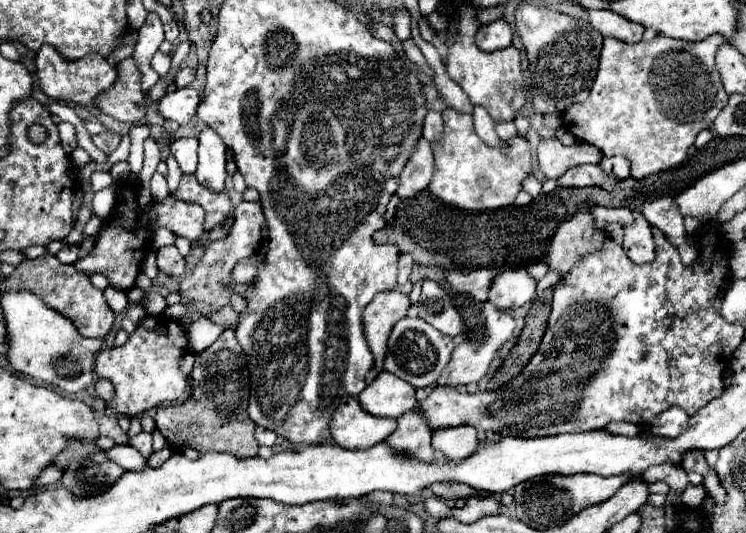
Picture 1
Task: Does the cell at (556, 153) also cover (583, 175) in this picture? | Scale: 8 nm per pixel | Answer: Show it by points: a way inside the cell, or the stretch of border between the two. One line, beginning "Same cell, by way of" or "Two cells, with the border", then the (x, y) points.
Two cells, with the border (558, 180), (558, 178), (560, 178), (560, 176), (563, 176), (570, 168), (586, 164), (599, 165)

